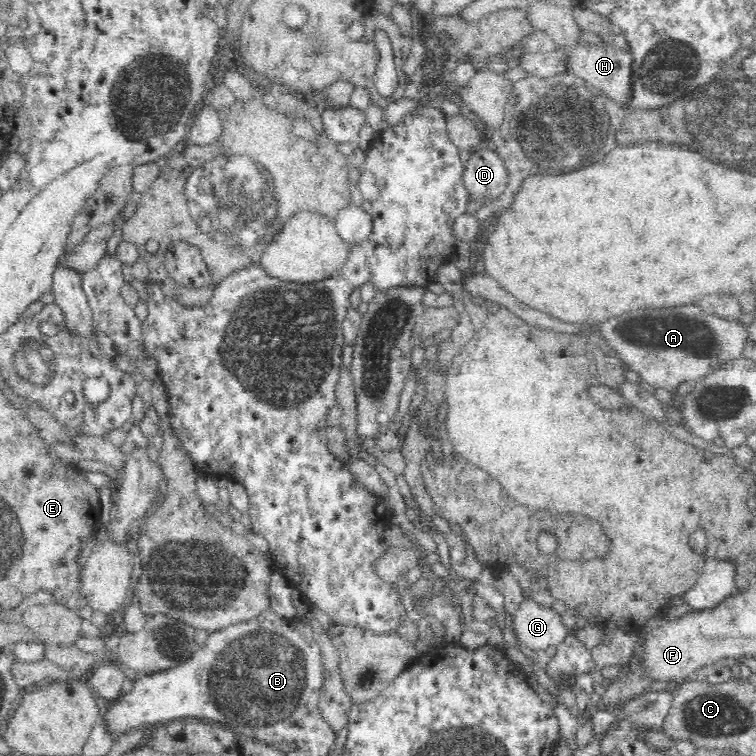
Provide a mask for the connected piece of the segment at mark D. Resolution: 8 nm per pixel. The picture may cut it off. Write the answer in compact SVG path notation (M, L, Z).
M485 143L470 153L470 159L464 164L462 185L467 198L480 196L487 201L504 194L508 186L508 173L503 157Z

